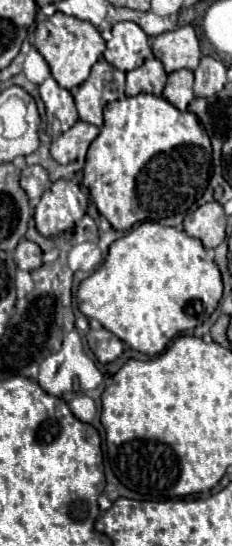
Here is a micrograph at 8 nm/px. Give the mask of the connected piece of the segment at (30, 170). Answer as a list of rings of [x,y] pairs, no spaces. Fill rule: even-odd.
[[[32,165],[32,167],[26,167],[22,171],[22,177],[20,177],[20,187],[26,191],[26,195],[30,199],[38,199],[42,197],[42,193],[50,187],[50,181],[48,181],[48,171],[40,165]]]

